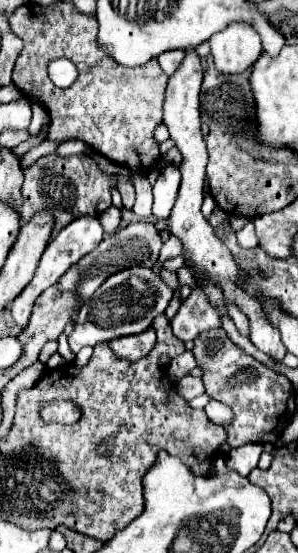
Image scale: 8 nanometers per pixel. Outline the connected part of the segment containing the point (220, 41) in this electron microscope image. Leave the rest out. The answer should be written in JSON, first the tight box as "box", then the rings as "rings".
{"box":[211,24,263,74],"rings":[[[231,24],[223,32],[211,36],[211,54],[215,66],[223,74],[241,74],[255,64],[263,46],[259,34],[245,24]]]}

